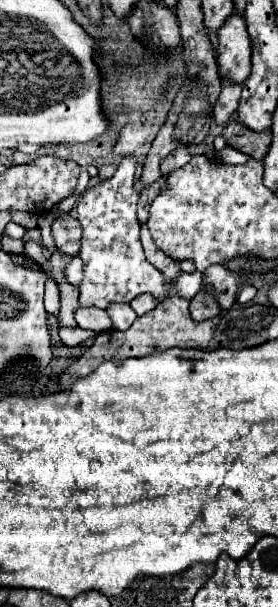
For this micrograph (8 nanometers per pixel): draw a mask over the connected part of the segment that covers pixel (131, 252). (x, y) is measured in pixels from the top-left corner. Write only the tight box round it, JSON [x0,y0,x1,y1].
[77,156,203,308]

